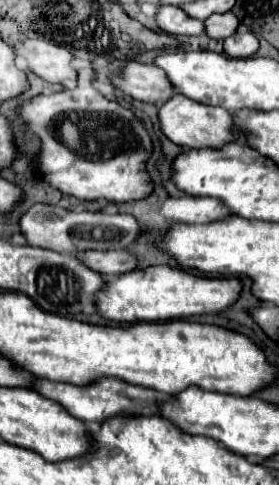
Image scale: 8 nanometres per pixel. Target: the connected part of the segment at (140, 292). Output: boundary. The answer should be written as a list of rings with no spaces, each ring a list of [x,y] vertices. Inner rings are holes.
[[[164,264],[106,278],[106,288],[98,294],[96,308],[102,316],[116,322],[162,322],[200,314],[218,314],[240,298],[240,290],[240,278],[208,278]]]

